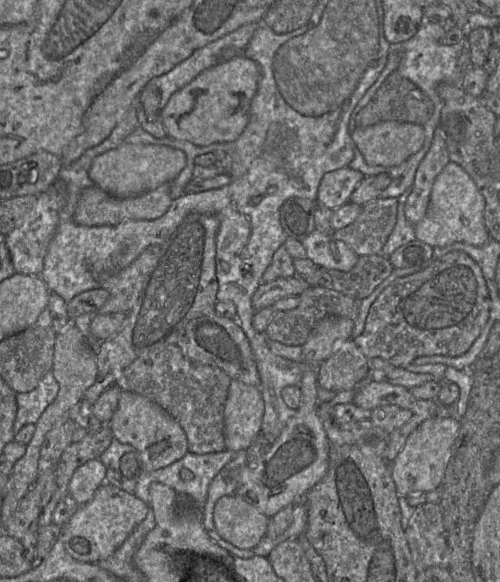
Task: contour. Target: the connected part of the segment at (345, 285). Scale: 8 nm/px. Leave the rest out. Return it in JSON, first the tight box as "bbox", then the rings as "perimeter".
{"bbox":[303,255,394,299],"perimeter":[[[383,255],[359,256],[356,265],[348,272],[319,267],[309,277],[303,277],[309,287],[320,286],[357,299],[368,297],[387,278],[394,267]]]}

